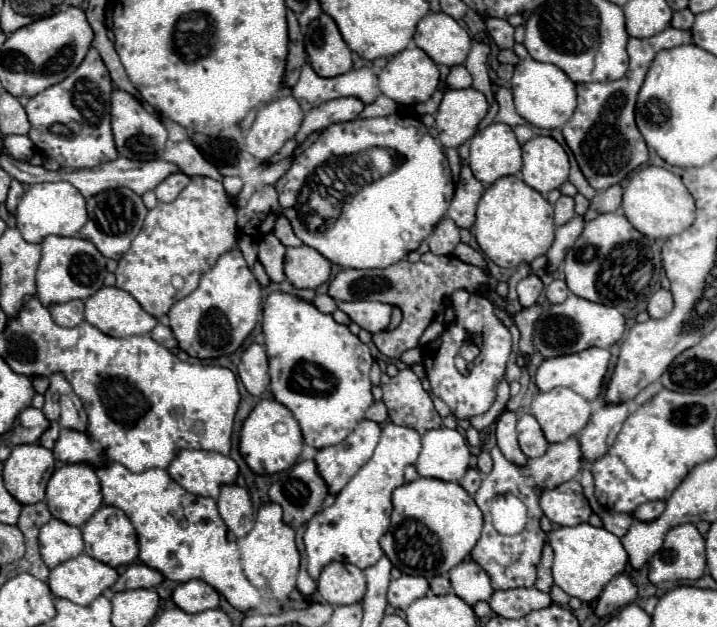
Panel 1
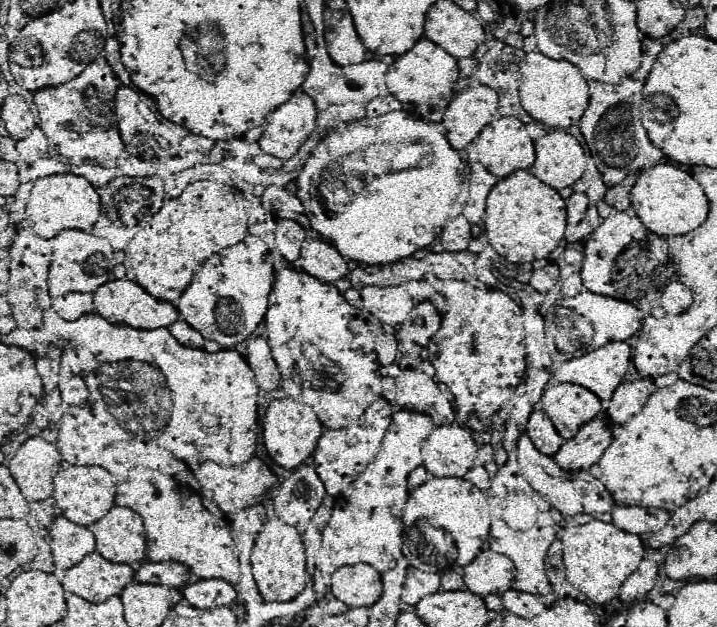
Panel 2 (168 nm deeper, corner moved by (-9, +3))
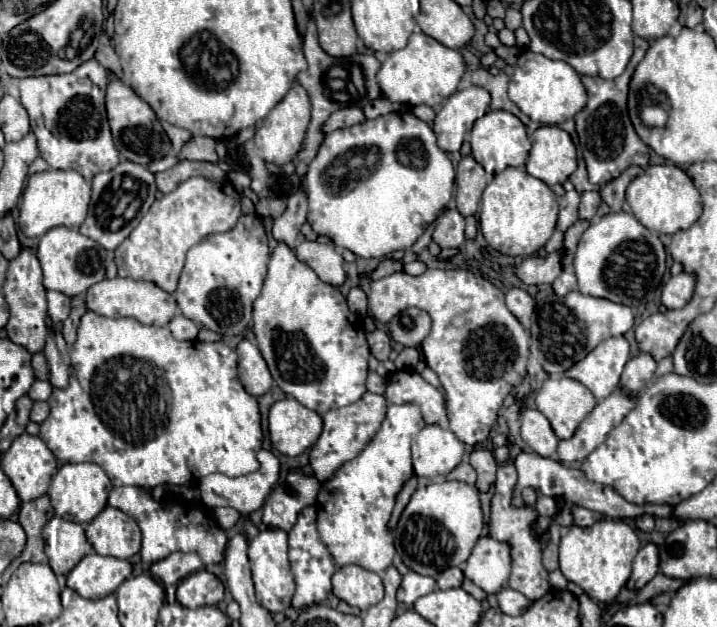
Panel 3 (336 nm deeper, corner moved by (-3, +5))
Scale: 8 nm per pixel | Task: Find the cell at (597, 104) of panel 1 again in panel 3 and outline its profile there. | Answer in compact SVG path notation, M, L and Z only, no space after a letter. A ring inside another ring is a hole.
M635 37L635 53L623 71L623 75L607 81L601 77L581 77L583 85L587 89L587 105L575 115L579 145L583 151L583 159L587 163L589 181L595 185L605 185L607 181L619 177L627 167L639 165L647 167L649 163L649 147L639 139L635 133L629 113L627 113L627 93L629 93L629 81L633 77L635 67L643 59L645 51L649 49L649 41Z

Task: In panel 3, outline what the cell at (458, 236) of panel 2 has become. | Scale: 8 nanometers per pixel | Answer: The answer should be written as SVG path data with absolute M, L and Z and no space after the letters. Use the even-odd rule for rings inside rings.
M449 209L437 219L433 241L441 249L459 247L465 241L465 219L457 209Z

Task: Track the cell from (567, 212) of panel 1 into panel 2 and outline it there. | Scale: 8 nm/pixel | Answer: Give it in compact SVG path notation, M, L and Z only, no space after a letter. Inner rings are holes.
M573 193L569 197L569 201L567 201L567 221L569 221L569 227L575 227L581 221L587 205L589 205L589 199L587 199L585 193Z

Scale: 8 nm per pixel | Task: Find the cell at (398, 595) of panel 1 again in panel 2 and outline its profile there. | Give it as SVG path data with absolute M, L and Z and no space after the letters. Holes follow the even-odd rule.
M411 571L403 583L401 601L407 605L417 605L425 595L433 595L439 589L441 589L441 575L439 573Z

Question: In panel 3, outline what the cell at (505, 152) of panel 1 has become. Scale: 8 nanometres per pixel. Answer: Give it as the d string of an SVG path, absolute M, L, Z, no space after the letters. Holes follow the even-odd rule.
M507 111L485 113L479 121L475 121L469 137L471 137L473 157L477 163L483 165L483 169L487 171L489 177L493 173L501 173L505 167L523 167L529 157L529 151L531 151L531 141L527 137L525 125Z

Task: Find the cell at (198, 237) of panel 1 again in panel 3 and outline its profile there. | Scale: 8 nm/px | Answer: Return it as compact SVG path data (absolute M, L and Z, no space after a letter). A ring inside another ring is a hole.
M203 177L183 181L173 193L155 201L143 221L115 249L115 263L121 277L151 281L167 293L175 293L187 251L213 233L231 231L241 217L239 197L223 191L221 183Z

